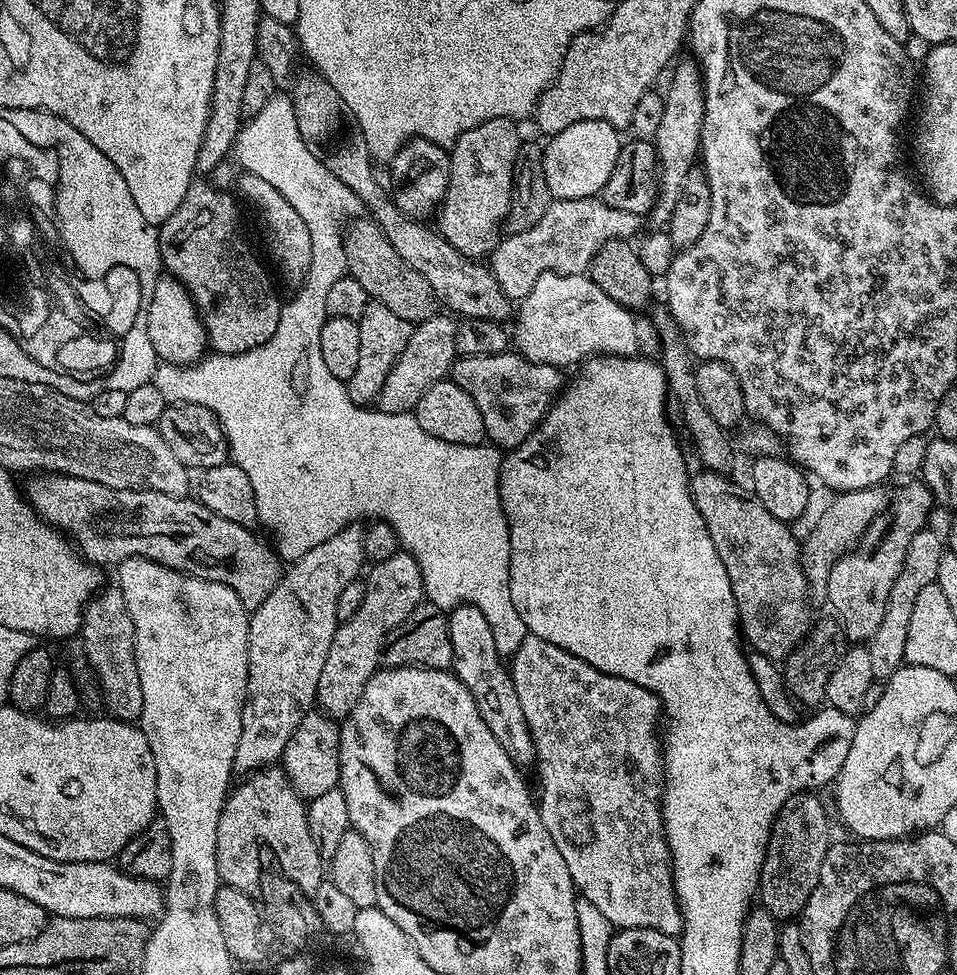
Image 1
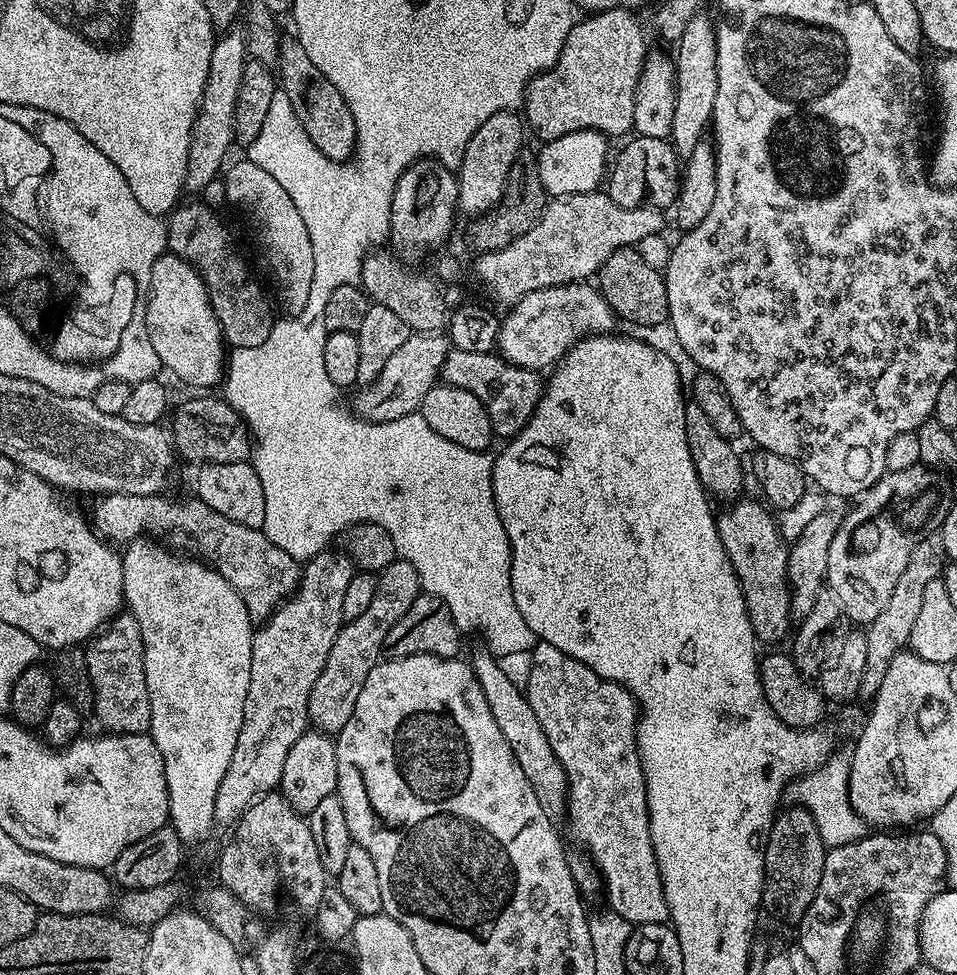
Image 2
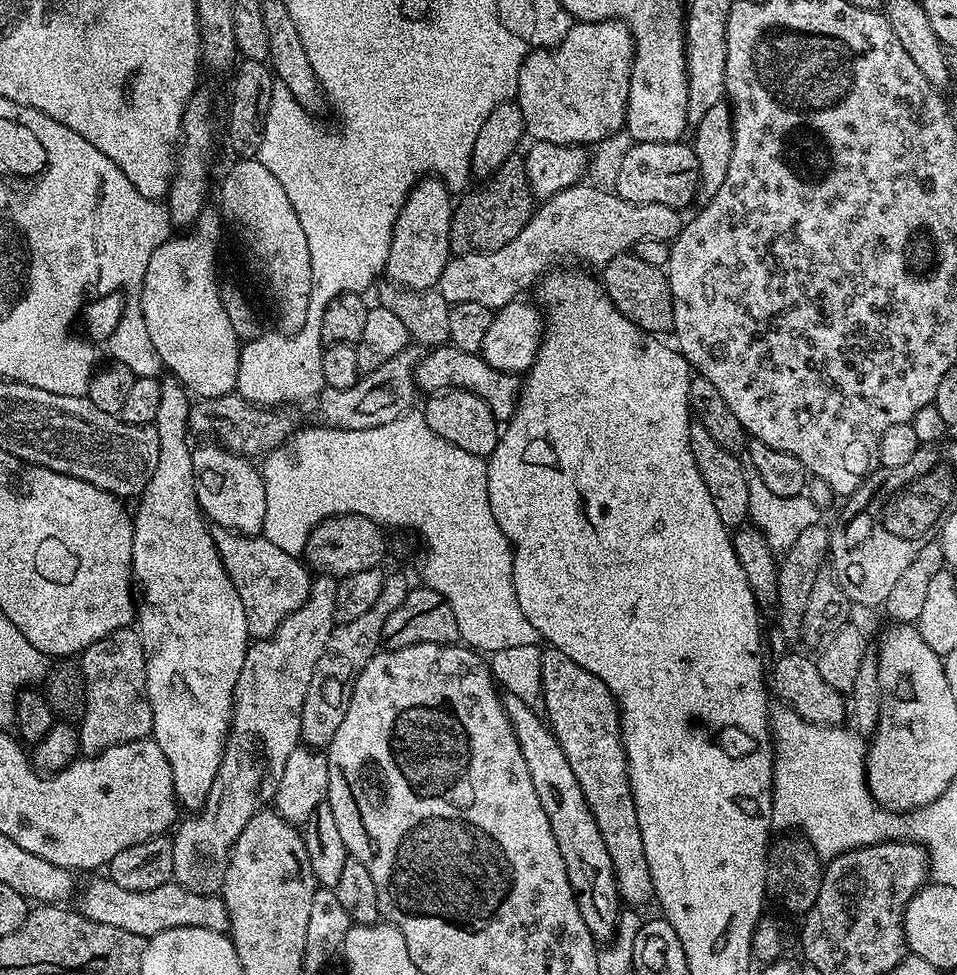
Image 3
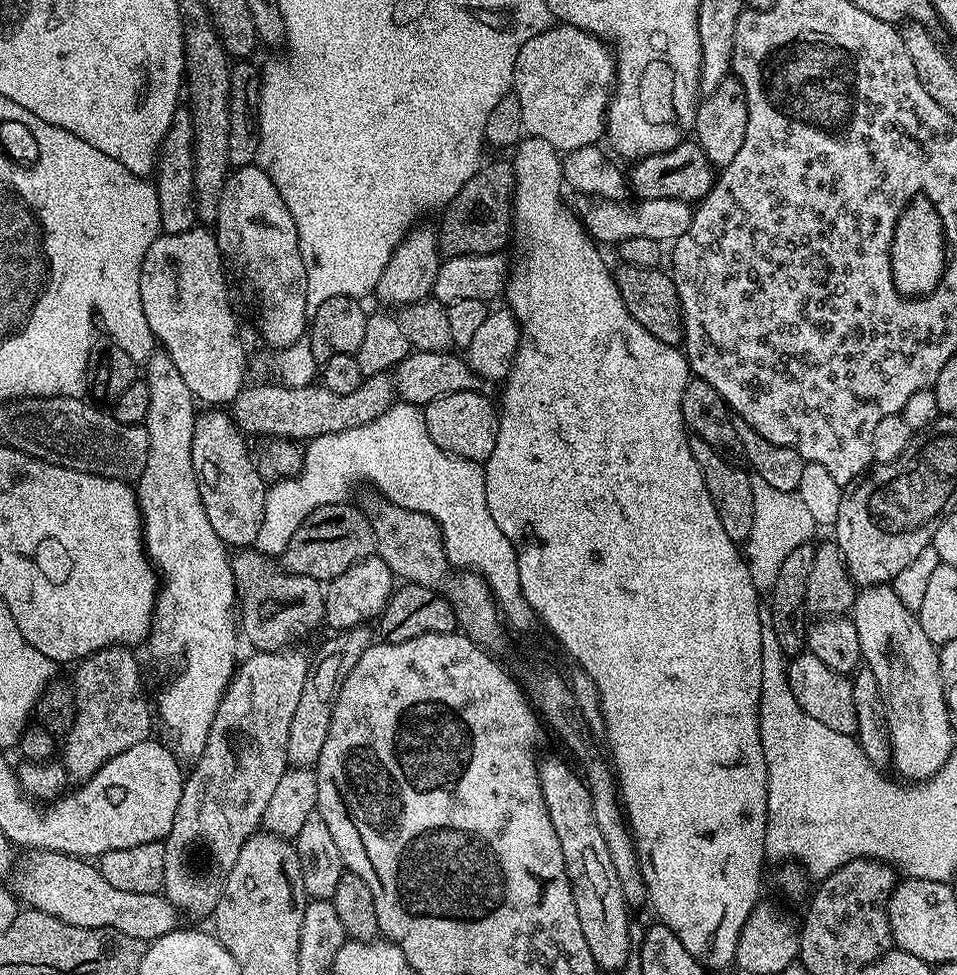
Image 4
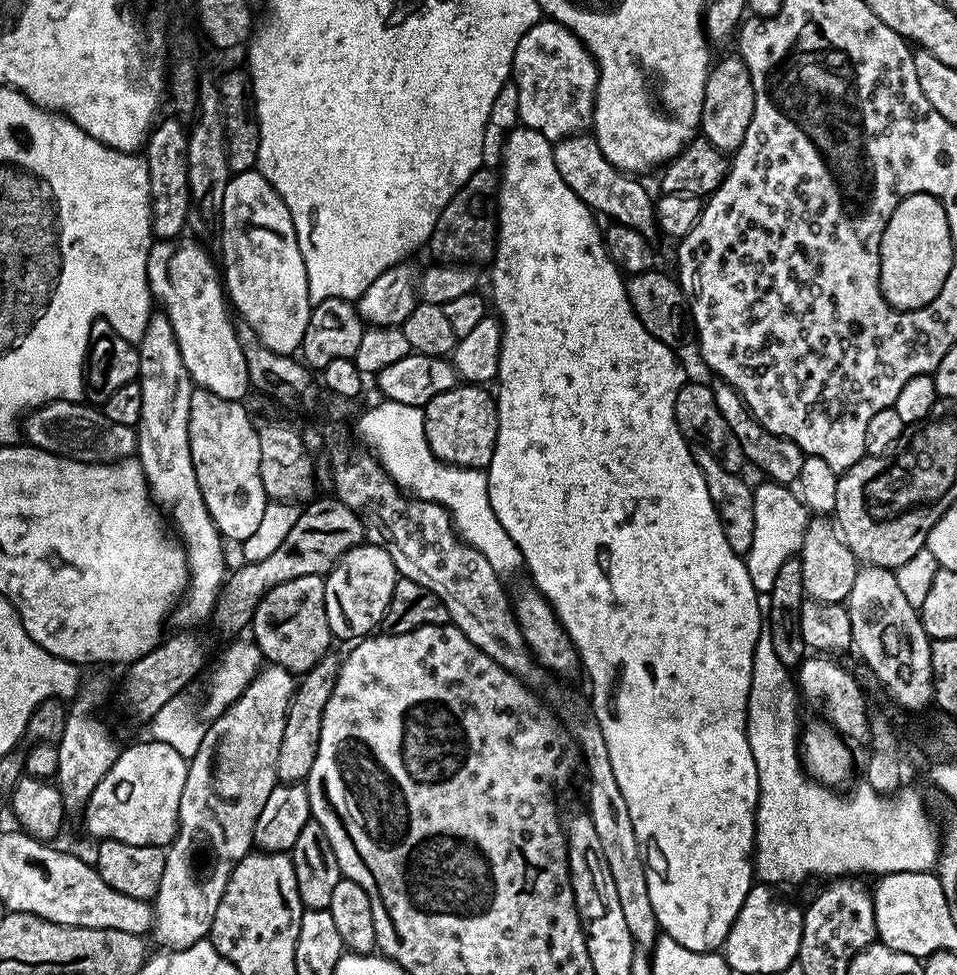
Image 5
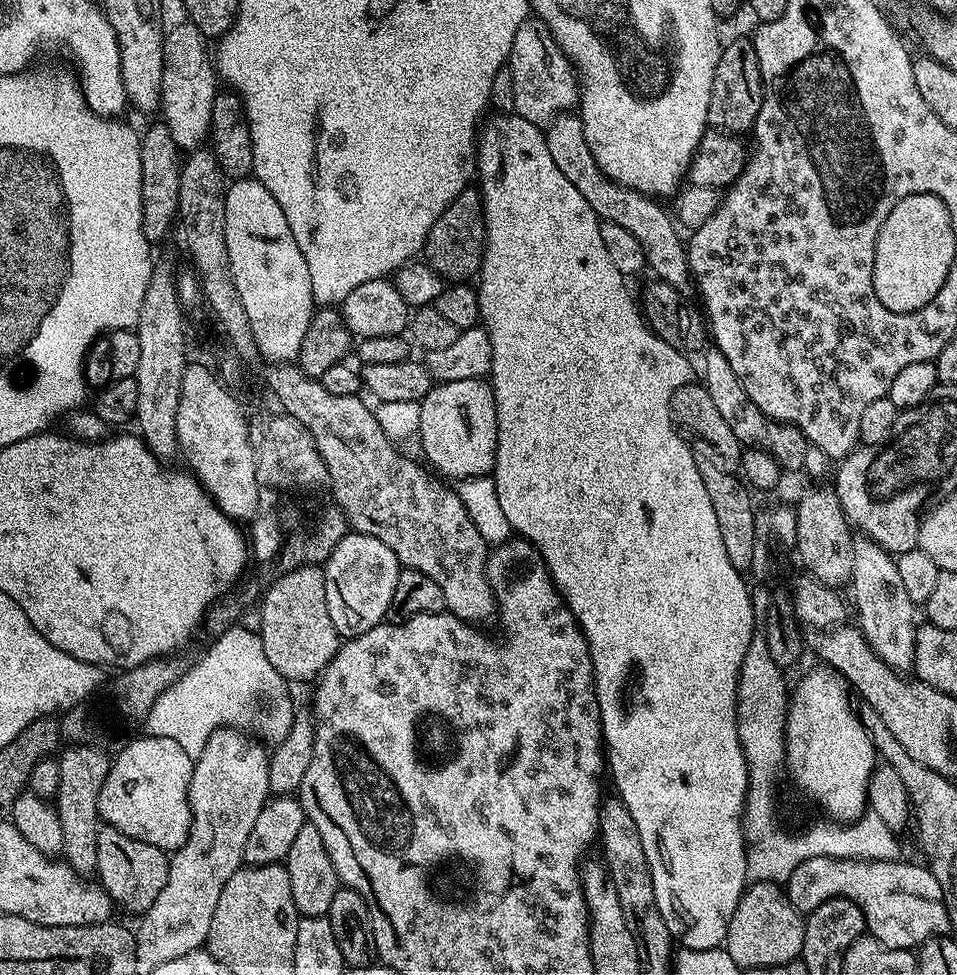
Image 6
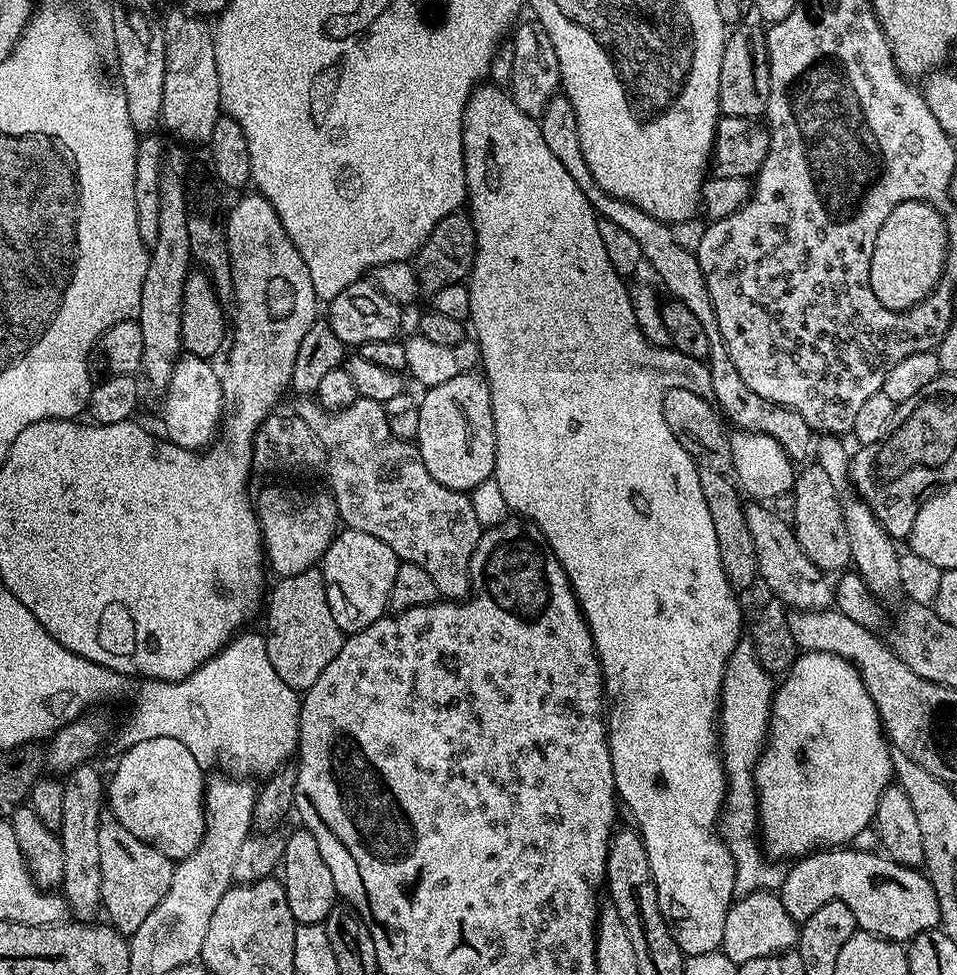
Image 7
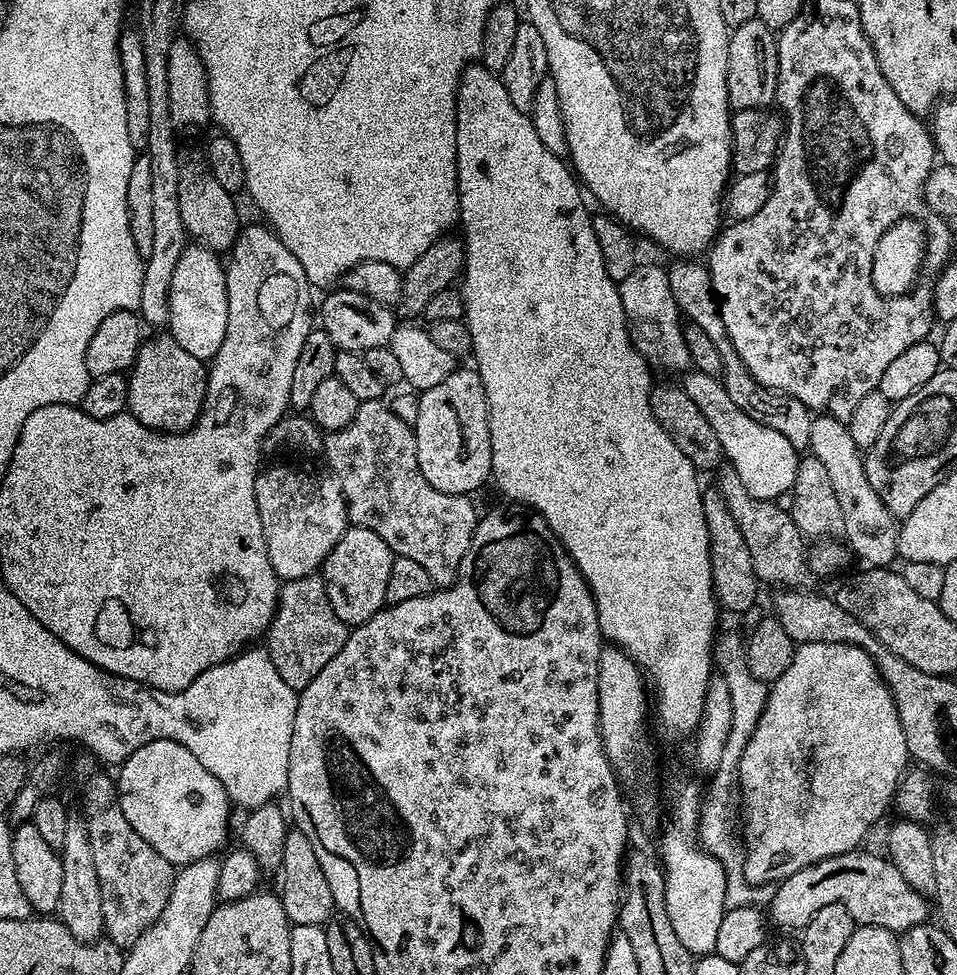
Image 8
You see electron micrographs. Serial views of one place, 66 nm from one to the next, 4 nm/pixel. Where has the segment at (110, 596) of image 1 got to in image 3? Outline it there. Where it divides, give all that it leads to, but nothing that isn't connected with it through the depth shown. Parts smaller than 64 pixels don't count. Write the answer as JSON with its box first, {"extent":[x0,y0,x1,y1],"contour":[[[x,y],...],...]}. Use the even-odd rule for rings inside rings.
{"extent":[78,627,154,756],"contour":[[[135,627],[119,628],[106,638],[98,638],[85,652],[81,652],[78,663],[84,679],[84,715],[78,721],[80,733],[80,752],[84,756],[96,756],[110,746],[118,746],[122,742],[147,740],[152,735],[154,714],[148,701],[146,686],[146,654],[140,641],[140,633]]]}

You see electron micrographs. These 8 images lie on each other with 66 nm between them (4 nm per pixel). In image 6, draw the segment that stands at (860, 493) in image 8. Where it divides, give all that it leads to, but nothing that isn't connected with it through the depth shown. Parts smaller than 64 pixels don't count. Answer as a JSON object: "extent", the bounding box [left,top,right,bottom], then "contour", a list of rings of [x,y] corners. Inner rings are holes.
{"extent":[850,538,917,673],"contour":[[[867,538],[853,539],[852,545],[854,570],[850,581],[850,604],[854,609],[854,616],[856,612],[855,623],[866,642],[870,642],[874,654],[878,654],[878,658],[882,658],[886,666],[890,666],[895,672],[907,673],[916,663],[917,605],[913,604],[898,574],[893,553],[882,550],[882,546]]]}

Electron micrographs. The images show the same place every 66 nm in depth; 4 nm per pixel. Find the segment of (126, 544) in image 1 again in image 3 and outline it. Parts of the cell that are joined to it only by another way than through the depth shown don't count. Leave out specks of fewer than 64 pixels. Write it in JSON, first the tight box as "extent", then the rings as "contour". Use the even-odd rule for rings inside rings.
{"extent":[214,530,313,637],"contour":[[[220,530],[215,533],[214,539],[222,566],[230,582],[234,582],[238,598],[242,598],[249,637],[273,636],[280,623],[307,602],[313,582],[309,569],[297,557],[286,554],[286,550],[278,550],[278,546],[274,546],[274,542],[267,540],[263,534],[243,536],[240,532]]]}

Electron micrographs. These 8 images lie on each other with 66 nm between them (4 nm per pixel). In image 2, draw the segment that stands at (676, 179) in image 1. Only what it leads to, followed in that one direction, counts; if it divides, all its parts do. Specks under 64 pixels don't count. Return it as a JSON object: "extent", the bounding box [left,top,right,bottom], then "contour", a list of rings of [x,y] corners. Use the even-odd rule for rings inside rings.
{"extent":[670,10,718,158],"contour":[[[701,10],[686,22],[680,39],[675,41],[674,63],[676,66],[676,105],[670,143],[677,157],[686,158],[694,146],[705,139],[712,122],[714,97],[718,95],[718,50],[716,49],[716,26],[713,17]]]}

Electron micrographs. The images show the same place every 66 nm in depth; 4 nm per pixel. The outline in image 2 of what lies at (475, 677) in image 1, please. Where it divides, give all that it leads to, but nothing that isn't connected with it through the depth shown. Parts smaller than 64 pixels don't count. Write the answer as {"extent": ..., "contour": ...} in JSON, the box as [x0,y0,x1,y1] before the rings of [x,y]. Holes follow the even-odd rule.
{"extent":[470,646,568,818],"contour":[[[480,646],[473,656],[470,656],[472,672],[478,678],[478,686],[482,686],[482,694],[486,696],[486,706],[490,706],[490,714],[494,714],[494,722],[498,722],[498,730],[502,730],[502,738],[514,750],[514,758],[518,766],[522,766],[522,774],[534,786],[534,794],[538,794],[538,802],[542,810],[553,818],[563,817],[568,806],[568,779],[566,778],[554,750],[550,750],[550,742],[530,710],[530,702],[525,689],[520,688],[504,673],[499,659],[491,656],[487,648]]]}

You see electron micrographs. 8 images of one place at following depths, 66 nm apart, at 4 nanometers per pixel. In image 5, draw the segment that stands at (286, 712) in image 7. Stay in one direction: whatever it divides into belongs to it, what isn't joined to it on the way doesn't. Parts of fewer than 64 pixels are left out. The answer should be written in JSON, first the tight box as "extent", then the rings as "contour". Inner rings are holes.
{"extent":[150,638,262,758],"contour":[[[236,638],[229,644],[232,645],[221,654],[220,661],[208,680],[208,697],[205,698],[204,705],[199,708],[194,701],[187,700],[187,695],[184,694],[170,698],[170,702],[166,702],[166,706],[162,706],[162,710],[158,710],[158,714],[150,722],[151,739],[174,746],[174,750],[178,750],[178,754],[186,758],[198,754],[198,746],[202,746],[202,738],[209,723],[218,719],[244,693],[246,686],[250,686],[262,667],[260,651],[251,639]]]}

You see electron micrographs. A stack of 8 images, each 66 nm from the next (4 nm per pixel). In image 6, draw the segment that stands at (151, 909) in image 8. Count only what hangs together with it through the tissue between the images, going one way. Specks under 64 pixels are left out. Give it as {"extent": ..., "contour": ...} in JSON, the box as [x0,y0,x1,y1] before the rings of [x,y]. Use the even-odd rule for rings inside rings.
{"extent":[95,826,169,914],"contour":[[[104,826],[98,834],[95,875],[117,909],[125,908],[128,912],[143,914],[150,910],[150,906],[154,906],[154,898],[158,898],[158,894],[162,894],[162,886],[166,886],[169,859],[169,853],[158,846],[150,846],[150,842],[138,842],[117,828]]]}

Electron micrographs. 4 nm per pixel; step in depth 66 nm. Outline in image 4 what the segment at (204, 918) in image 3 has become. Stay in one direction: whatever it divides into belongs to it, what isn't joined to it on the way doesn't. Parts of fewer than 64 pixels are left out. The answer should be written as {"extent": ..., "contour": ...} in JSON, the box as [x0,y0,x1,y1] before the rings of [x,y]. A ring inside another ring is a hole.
{"extent":[10,850,181,942],"contour":[[[28,850],[23,855],[10,876],[10,887],[21,905],[36,908],[70,926],[113,928],[145,942],[177,931],[181,913],[160,892],[134,894],[130,890],[118,890],[102,878],[95,863],[79,856],[39,850]]]}

